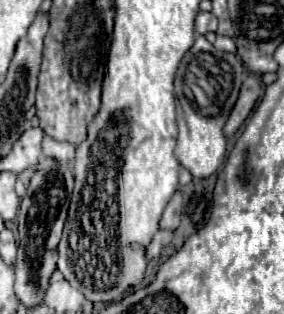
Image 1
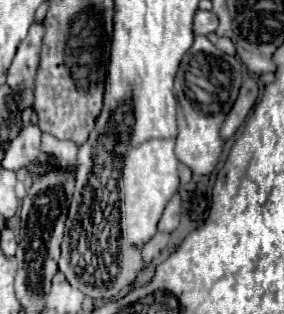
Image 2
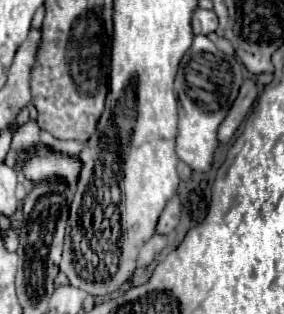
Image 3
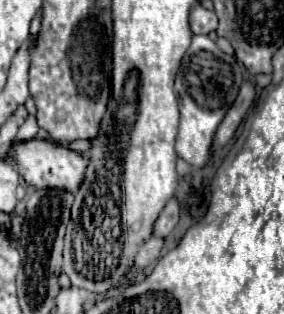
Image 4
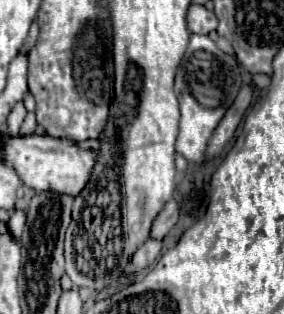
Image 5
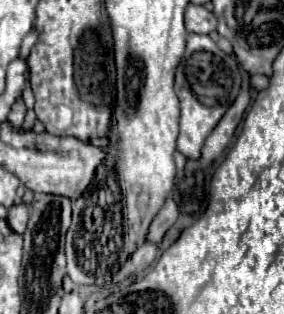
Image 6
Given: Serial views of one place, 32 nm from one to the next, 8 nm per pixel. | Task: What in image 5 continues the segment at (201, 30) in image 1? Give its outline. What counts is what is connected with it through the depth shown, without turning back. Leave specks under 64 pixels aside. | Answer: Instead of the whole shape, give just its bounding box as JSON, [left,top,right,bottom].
[186,4,218,34]

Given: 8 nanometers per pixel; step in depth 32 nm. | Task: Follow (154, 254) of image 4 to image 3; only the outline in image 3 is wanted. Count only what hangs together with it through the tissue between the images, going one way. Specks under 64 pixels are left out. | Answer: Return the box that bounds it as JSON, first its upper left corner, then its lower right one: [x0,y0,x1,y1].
[138,234,166,266]

